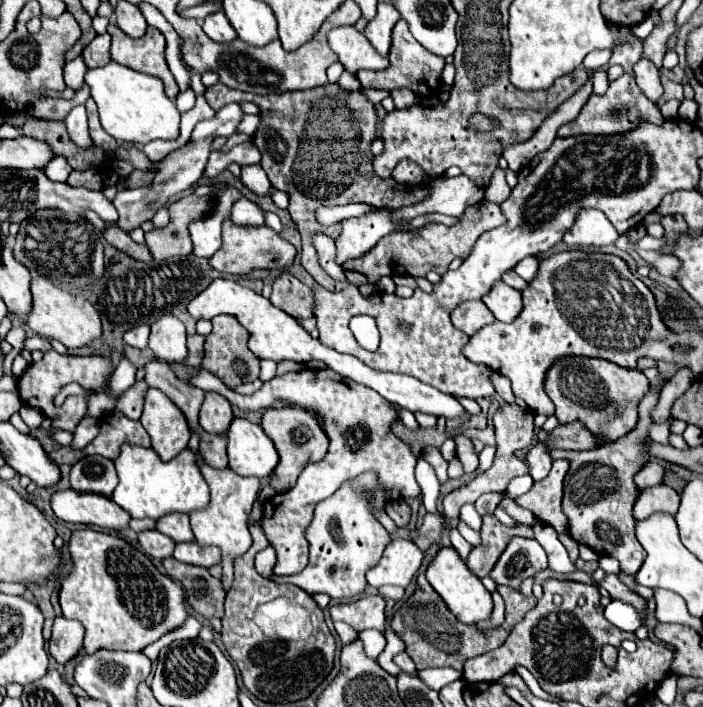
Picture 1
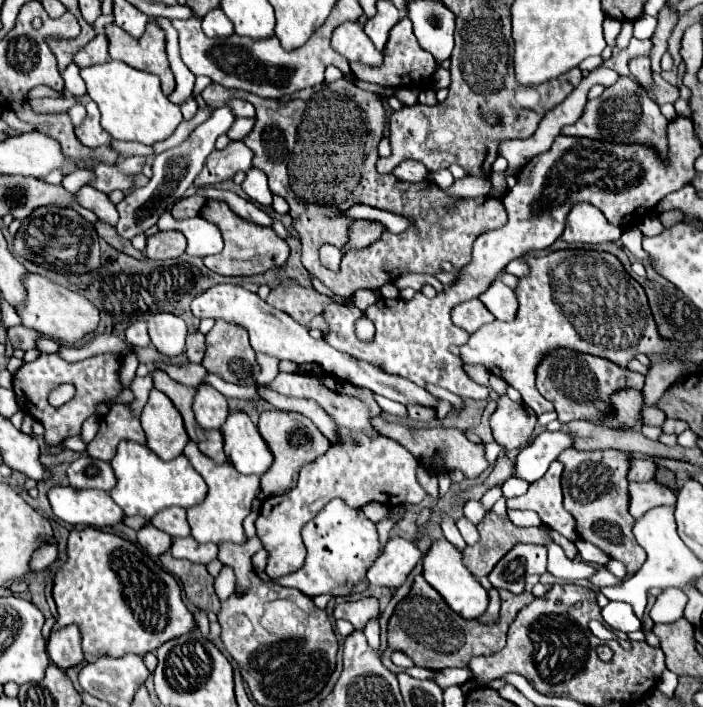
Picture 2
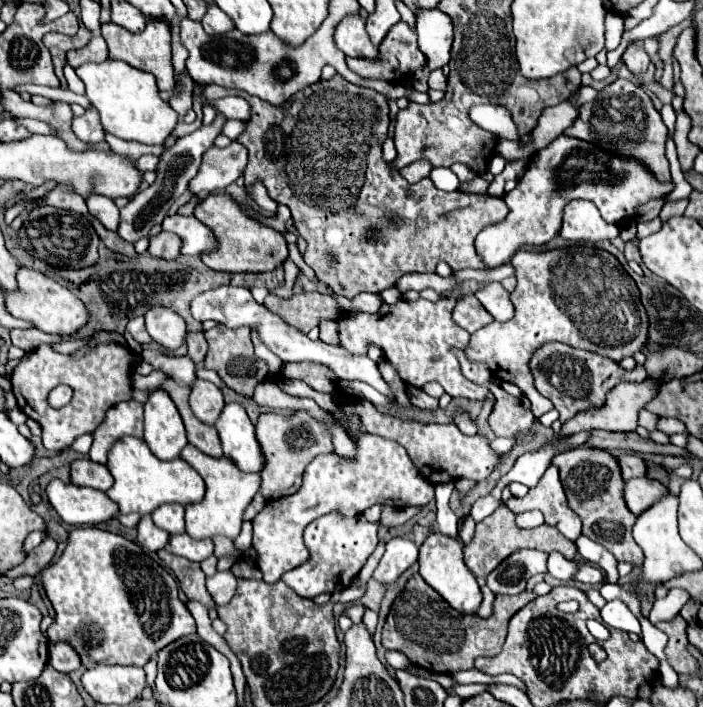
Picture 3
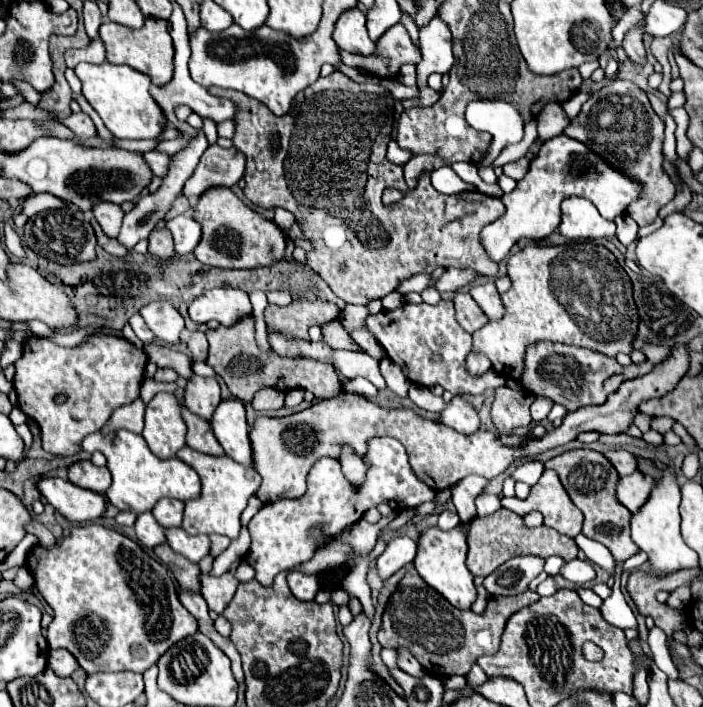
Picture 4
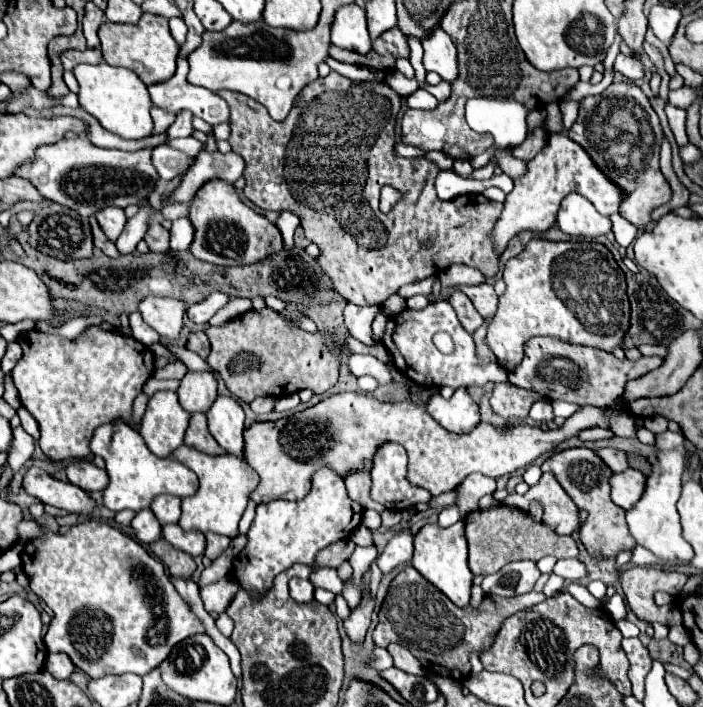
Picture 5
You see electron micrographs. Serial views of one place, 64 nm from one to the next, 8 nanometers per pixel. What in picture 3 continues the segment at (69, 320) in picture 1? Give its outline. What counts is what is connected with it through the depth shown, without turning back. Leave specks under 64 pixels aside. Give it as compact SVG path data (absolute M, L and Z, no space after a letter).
M20 268L20 272L18 272L18 292L4 294L4 296L6 296L6 308L14 318L28 320L38 330L48 332L48 334L74 336L90 322L90 312L82 304L82 300L78 300L62 284L58 284L52 278L44 276L42 272L36 272L36 270L30 270L30 268Z

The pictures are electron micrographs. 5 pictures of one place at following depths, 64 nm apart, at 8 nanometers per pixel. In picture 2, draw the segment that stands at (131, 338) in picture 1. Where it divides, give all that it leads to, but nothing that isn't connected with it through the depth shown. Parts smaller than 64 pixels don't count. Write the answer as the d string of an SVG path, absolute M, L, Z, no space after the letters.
M134 322L128 326L126 330L126 342L130 346L150 346L150 338L148 338L148 328L146 328L146 322Z

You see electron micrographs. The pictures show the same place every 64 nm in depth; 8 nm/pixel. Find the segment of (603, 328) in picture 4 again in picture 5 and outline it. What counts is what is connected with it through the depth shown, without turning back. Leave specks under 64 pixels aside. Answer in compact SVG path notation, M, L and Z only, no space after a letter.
M532 238L524 250L510 258L504 268L506 292L500 296L498 314L488 324L486 344L498 364L512 372L524 358L524 344L534 336L552 336L562 342L592 346L604 352L622 348L622 340L630 328L630 302L626 294L624 272L616 266L612 252L596 242L548 242Z

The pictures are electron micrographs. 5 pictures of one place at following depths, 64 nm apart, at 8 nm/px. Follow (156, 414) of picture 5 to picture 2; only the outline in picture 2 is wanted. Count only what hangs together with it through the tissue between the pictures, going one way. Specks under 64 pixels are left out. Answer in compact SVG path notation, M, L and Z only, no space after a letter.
M156 388L150 392L140 422L148 438L148 448L154 454L158 454L162 460L174 460L182 454L188 442L188 432L180 412L164 392Z

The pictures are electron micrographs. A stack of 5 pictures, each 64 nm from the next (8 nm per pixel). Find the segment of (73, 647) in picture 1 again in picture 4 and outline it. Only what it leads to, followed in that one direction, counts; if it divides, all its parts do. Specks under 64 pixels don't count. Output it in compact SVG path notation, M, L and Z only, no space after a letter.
M58 648L58 650L50 650L50 656L48 656L48 666L58 674L58 676L70 676L72 672L76 672L80 666L76 662L76 658L64 650L64 648Z

